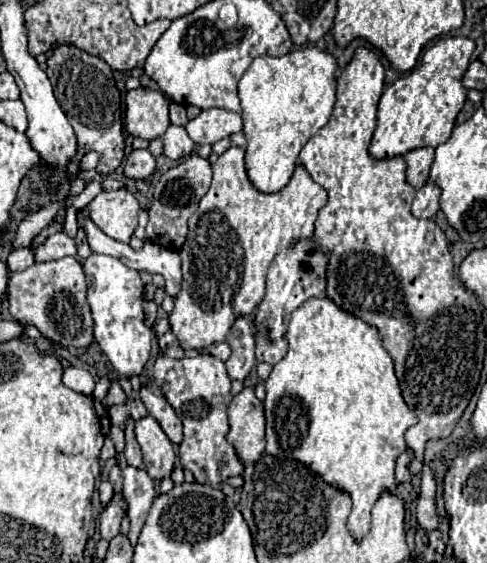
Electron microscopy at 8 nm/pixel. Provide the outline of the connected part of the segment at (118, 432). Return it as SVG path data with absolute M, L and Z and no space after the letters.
M112 425L112 427L110 427L110 431L108 431L108 437L114 441L114 445L116 445L118 453L120 453L120 461L124 463L124 459L122 459L122 455L124 455L124 431L122 431L120 427Z

